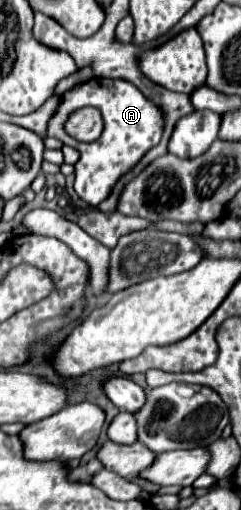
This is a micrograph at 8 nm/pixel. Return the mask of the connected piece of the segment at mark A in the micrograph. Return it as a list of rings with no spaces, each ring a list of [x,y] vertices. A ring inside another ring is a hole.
[[[93,77],[63,93],[57,111],[47,123],[47,135],[57,137],[65,145],[71,145],[81,153],[79,161],[75,163],[75,191],[91,207],[97,207],[101,201],[105,201],[111,195],[115,183],[125,173],[129,173],[149,149],[153,149],[161,141],[163,123],[165,123],[163,109],[153,101],[145,99],[145,95],[133,83],[123,79]],[[87,105],[97,107],[101,111],[105,127],[103,127],[103,135],[97,141],[79,143],[63,131],[63,125],[73,111]]]

